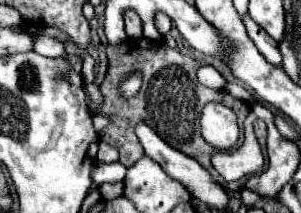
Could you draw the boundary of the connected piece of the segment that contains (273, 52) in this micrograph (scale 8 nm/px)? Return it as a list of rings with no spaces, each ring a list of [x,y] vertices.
[[[245,16],[243,22],[245,22],[249,38],[255,42],[255,48],[263,54],[263,58],[267,58],[267,62],[271,62],[273,66],[281,66],[283,64],[283,56],[281,56],[279,44],[263,28],[259,28],[249,16]]]

